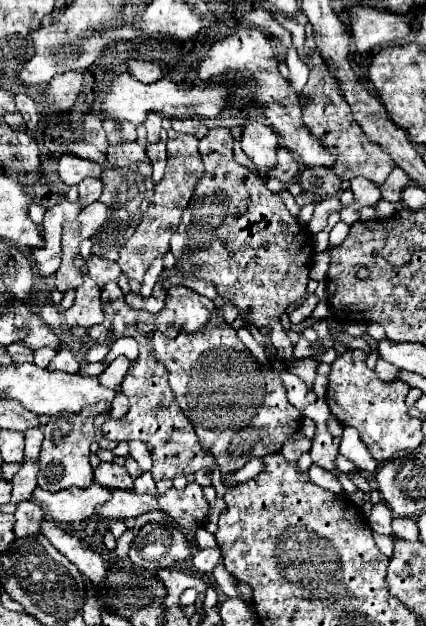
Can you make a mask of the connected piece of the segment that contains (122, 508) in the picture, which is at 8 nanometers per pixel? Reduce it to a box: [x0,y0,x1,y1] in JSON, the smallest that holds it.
[96,489,162,523]

